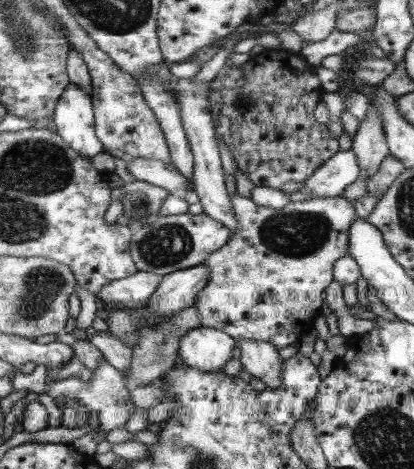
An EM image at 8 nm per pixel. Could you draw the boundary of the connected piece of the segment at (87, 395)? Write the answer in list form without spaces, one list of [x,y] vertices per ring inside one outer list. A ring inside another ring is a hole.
[[[105,359],[99,362],[100,366],[92,375],[89,375],[86,382],[71,376],[58,382],[51,382],[46,385],[45,393],[54,399],[58,396],[71,397],[78,401],[83,401],[85,406],[93,411],[97,411],[100,421],[100,429],[103,430],[105,437],[112,429],[117,427],[125,427],[125,423],[131,415],[131,409],[135,407],[133,398],[131,397],[130,386],[126,379],[121,375],[118,369],[115,369]]]

